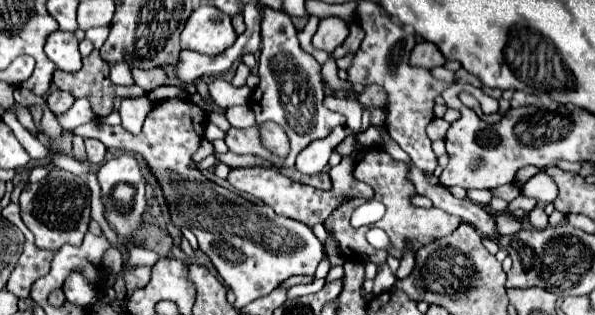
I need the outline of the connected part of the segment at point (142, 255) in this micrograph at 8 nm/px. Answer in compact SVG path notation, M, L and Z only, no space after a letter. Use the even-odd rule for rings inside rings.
M135 247L135 249L129 251L129 265L131 267L139 267L139 265L153 267L157 261L159 261L159 255L155 251L141 249L141 247Z

